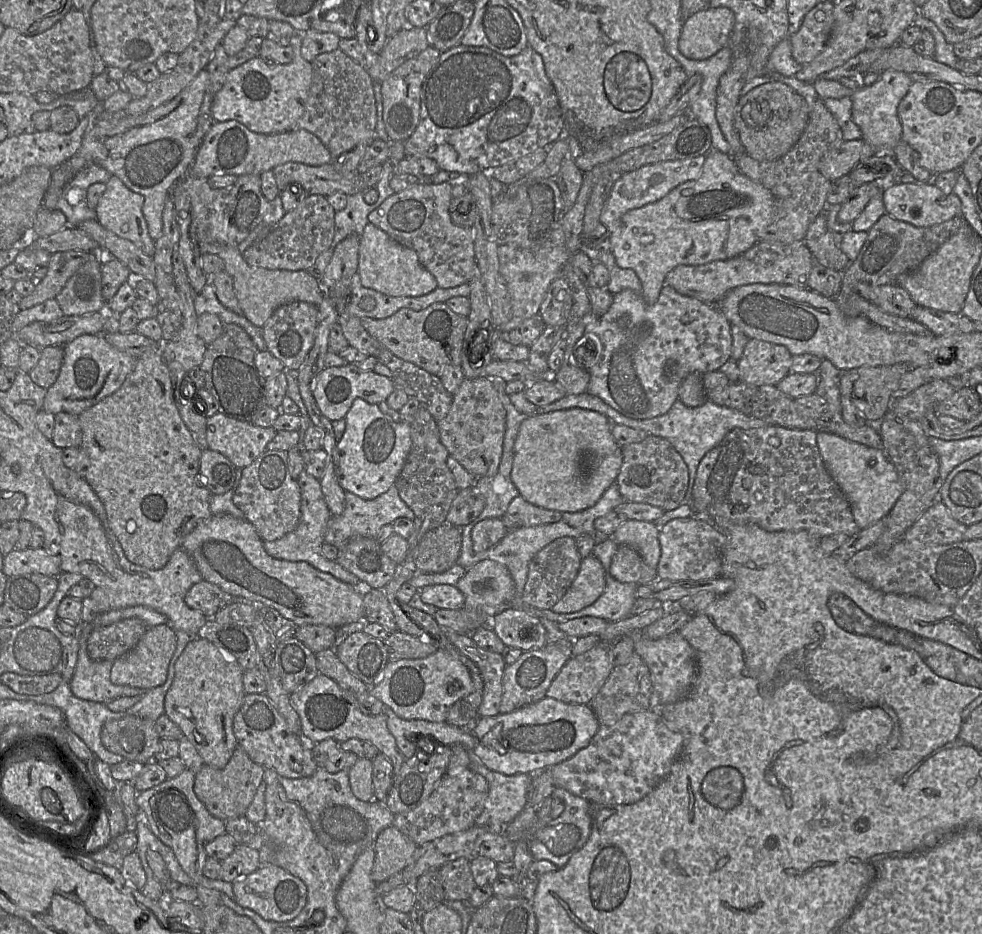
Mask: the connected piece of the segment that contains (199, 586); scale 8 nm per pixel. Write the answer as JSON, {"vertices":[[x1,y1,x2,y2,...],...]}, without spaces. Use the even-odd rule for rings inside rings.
{"vertices":[[205,580,194,584,185,596,190,608,201,611,207,617,214,617,220,608,234,602,233,599,217,585]]}

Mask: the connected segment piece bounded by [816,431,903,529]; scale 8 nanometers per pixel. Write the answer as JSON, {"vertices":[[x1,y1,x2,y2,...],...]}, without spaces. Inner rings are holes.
{"vertices":[[817,431,816,441,825,468,849,501,860,529,885,518,903,493,896,468,886,452,825,431]]}

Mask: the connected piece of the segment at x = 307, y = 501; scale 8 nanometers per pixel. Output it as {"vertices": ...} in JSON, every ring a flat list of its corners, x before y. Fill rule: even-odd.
{"vertices":[[304,471,299,476,297,482,300,488,301,498,300,522,295,530,287,533,283,537,273,541,263,541,264,550,273,558,289,561,305,561,316,569,332,574,334,577,343,582,351,585,358,584,356,586,358,587,358,591,362,594,368,592,370,589,374,589,366,582,361,581,356,575,343,568,336,561,330,561,322,555,321,546,324,543,324,533,332,515,326,504,319,479]]}

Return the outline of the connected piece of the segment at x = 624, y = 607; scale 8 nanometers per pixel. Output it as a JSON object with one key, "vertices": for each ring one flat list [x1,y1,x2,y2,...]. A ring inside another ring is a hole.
{"vertices":[[607,574,606,587,603,594,591,605,573,613,556,613,556,622,565,622,581,617,598,617,609,622,625,619,631,615,631,610,637,600,638,585,623,583]]}

